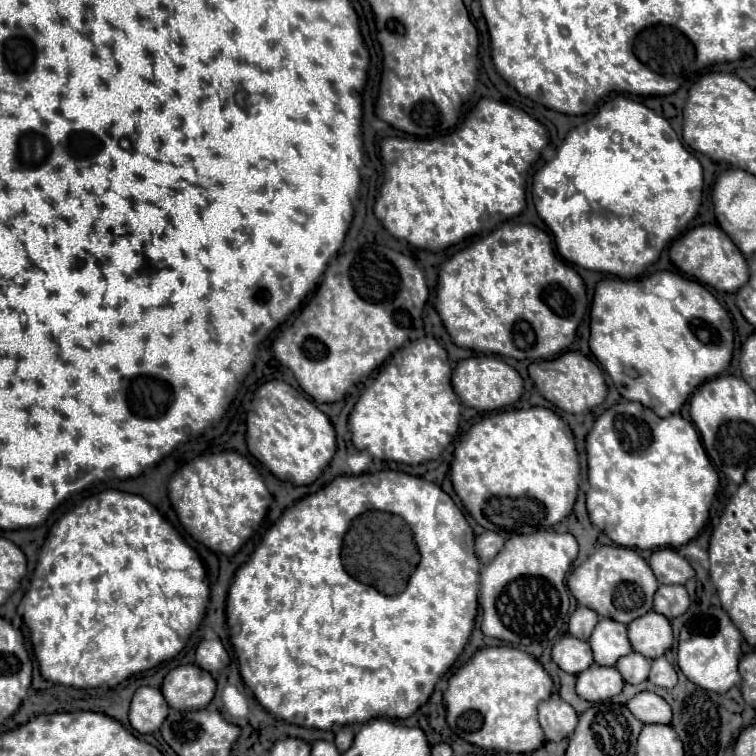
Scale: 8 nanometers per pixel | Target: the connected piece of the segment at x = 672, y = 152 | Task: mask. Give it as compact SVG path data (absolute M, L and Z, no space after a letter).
M621 97L613 107L599 109L589 121L569 131L555 159L546 162L533 179L535 209L553 231L563 259L583 269L637 279L659 259L663 247L687 227L701 205L703 169L697 157L671 135L673 129L665 117L627 97Z

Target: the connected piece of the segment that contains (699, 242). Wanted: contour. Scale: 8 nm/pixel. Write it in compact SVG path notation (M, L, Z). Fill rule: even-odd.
M713 223L693 227L687 233L683 233L679 239L675 239L671 243L669 257L683 273L695 277L697 281L701 281L705 285L711 285L717 291L735 293L739 287L743 287L743 283L747 283L749 269L747 269L747 261L745 261L743 253L735 247L735 243L731 243L727 233L723 233Z

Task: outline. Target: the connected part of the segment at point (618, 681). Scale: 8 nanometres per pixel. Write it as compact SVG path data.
M593 663L587 671L577 675L577 695L587 701L605 701L621 693L625 681L615 667L603 667Z

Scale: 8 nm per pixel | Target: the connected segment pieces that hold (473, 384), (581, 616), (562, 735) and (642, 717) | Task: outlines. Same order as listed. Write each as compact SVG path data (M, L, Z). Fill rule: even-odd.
M475 355L475 357L459 361L459 365L453 371L451 383L461 403L467 407L479 409L479 411L497 411L507 405L513 405L515 401L519 401L523 393L521 375L511 365L507 365L503 359L495 355Z
M577 607L569 619L569 633L579 639L589 639L597 621L599 621L599 615L593 609Z
M557 693L551 695L549 701L539 705L539 723L545 731L545 741L563 741L567 739L577 727L577 713L575 709L565 703Z
M653 691L637 693L627 707L641 723L671 723L671 705Z

